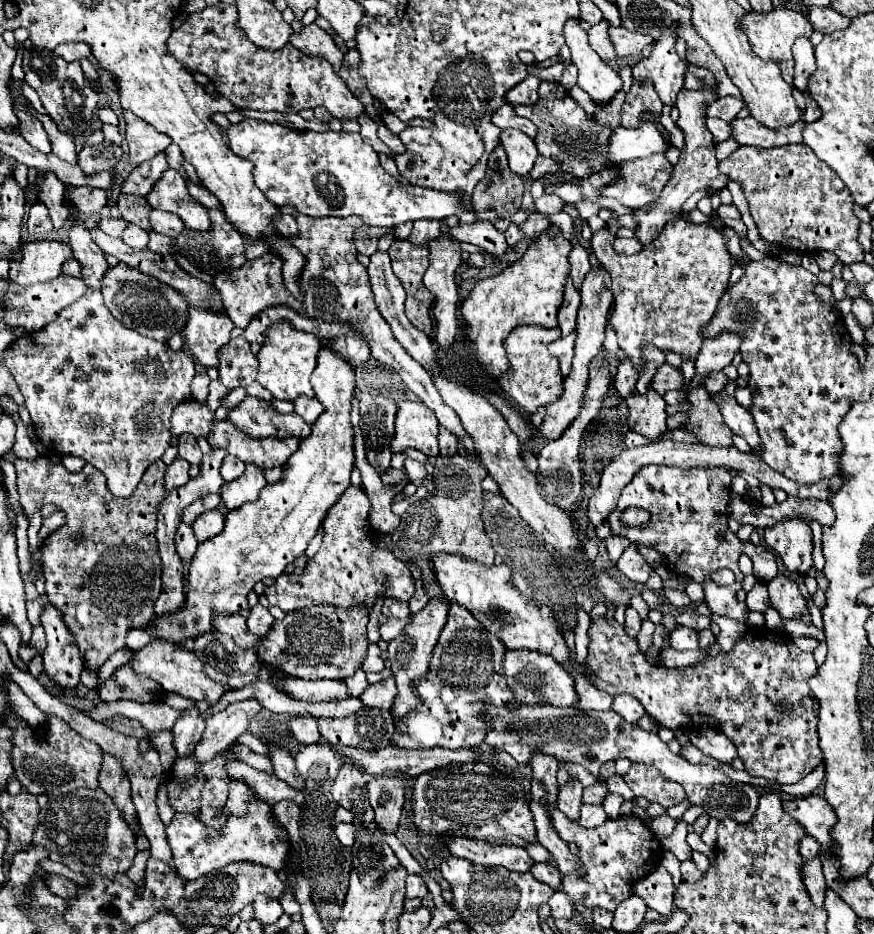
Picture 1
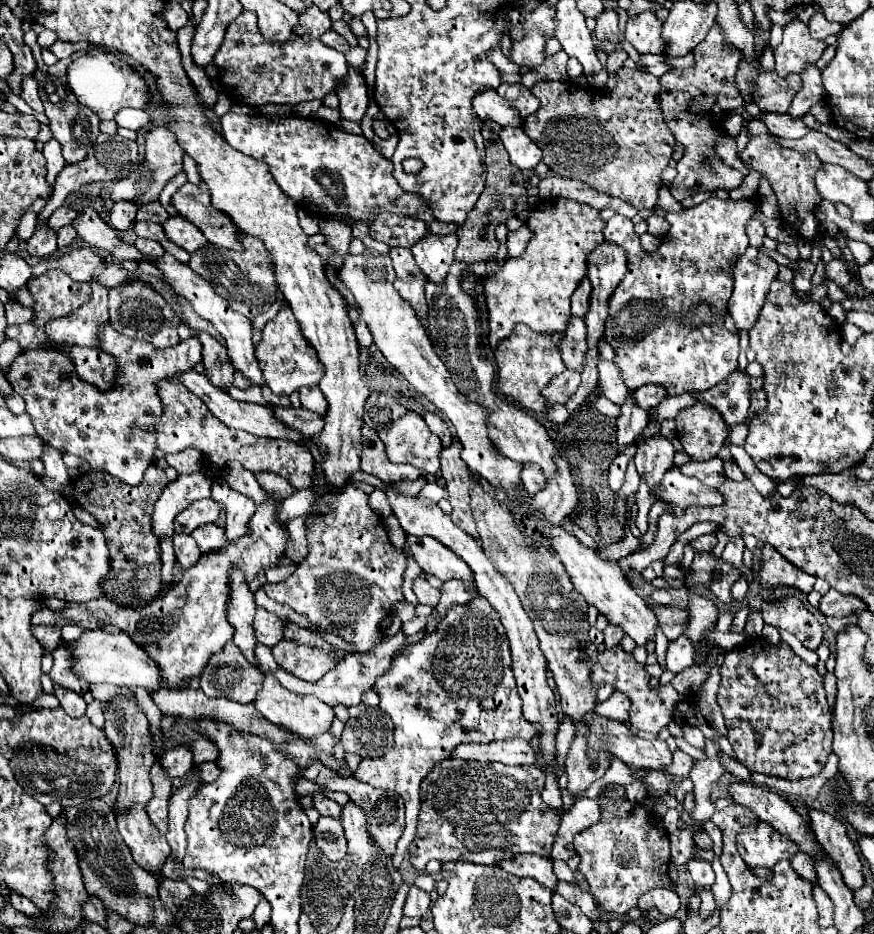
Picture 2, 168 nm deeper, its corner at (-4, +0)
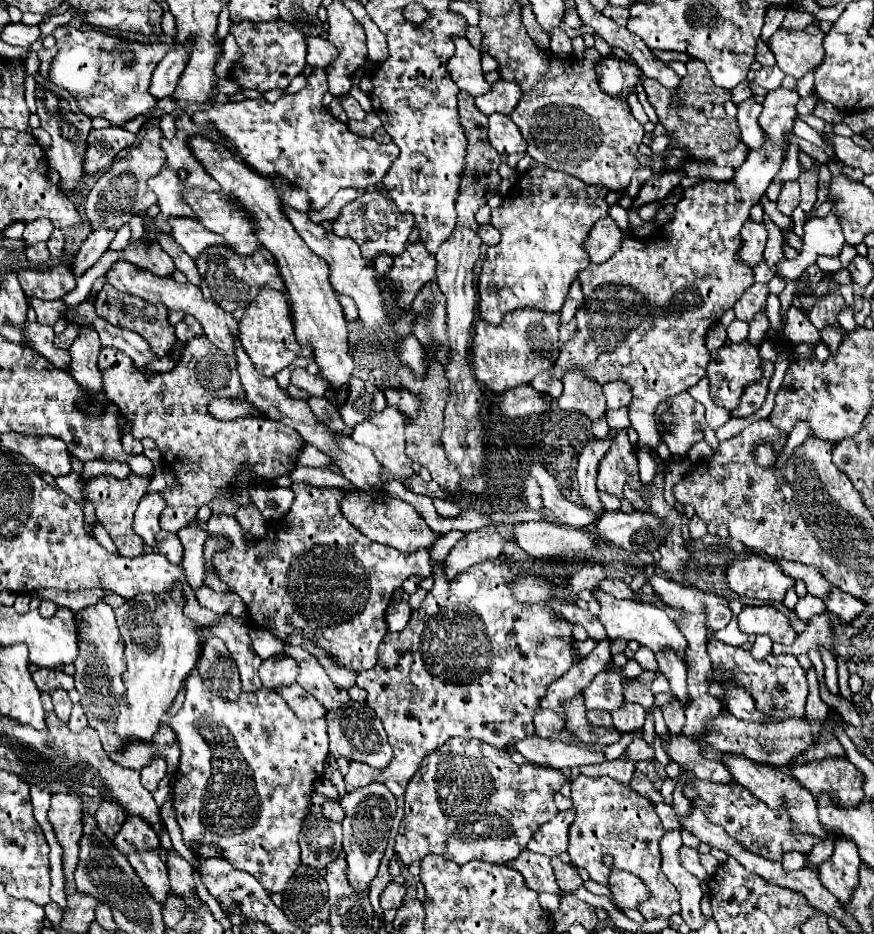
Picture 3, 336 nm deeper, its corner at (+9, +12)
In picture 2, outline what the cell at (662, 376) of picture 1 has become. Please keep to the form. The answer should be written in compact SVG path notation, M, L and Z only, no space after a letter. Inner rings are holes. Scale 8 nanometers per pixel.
M647 384L647 386L641 386L635 390L635 400L641 408L657 406L665 396L667 396L667 390L663 390L663 386L655 386L655 384Z

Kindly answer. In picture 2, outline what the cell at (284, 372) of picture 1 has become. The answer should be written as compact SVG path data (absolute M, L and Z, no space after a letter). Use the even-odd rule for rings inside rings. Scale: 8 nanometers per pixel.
M283 306L279 314L265 324L263 328L263 340L255 348L255 356L259 360L259 368L263 370L265 384L277 394L277 396L291 396L295 390L303 386L315 386L323 376L323 364L319 362L315 348L303 338L303 332L299 330L299 322L295 320L289 306Z

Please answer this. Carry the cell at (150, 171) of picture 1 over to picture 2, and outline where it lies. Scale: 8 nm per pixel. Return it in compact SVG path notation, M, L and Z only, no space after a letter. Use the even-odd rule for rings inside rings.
M119 200L119 202L115 202L113 208L111 208L111 224L117 230L131 228L133 222L135 222L135 214L139 210L137 204L139 202L131 202L131 200Z

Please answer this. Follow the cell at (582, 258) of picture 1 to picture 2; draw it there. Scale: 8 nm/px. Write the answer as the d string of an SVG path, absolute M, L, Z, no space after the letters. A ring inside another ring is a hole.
M583 278L579 286L575 288L575 294L571 298L571 314L573 316L585 316L589 310L589 294L591 294L591 284L589 278Z

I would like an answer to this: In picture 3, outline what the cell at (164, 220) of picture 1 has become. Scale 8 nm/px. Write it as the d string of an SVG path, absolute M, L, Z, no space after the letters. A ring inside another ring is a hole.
M174 218L170 222L172 226L172 238L186 250L188 256L192 256L194 260L202 254L202 250L206 250L208 246L228 246L230 244L224 238L218 238L218 234L206 230L204 226L200 226L200 222L194 222L192 218Z

